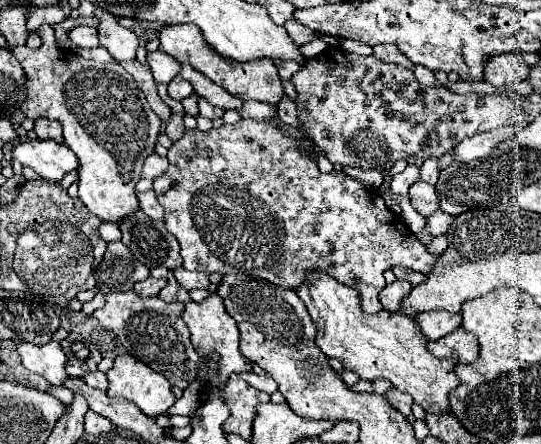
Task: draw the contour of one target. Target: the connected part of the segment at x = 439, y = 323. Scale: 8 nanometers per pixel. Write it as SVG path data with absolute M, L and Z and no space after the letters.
M431 310L431 312L417 314L415 320L419 322L419 330L427 340L439 340L461 324L461 314L451 314L445 310Z

